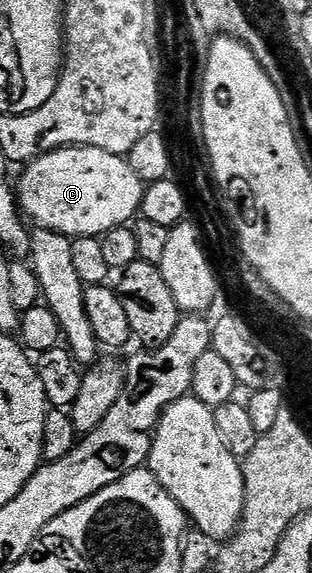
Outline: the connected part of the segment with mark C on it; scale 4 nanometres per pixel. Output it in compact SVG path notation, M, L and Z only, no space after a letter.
M73 145L42 153L23 169L20 181L18 177L18 204L21 214L33 226L73 239L101 238L111 229L128 225L140 212L145 182L134 175L124 157L110 151Z

